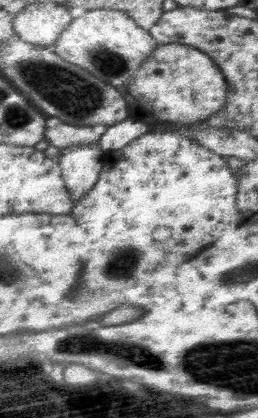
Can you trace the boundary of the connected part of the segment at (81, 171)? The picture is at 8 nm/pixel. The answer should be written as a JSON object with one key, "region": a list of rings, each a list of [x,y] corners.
{"region":[[[77,144],[61,149],[57,161],[74,205],[99,179],[103,152],[99,146],[89,144]]]}

